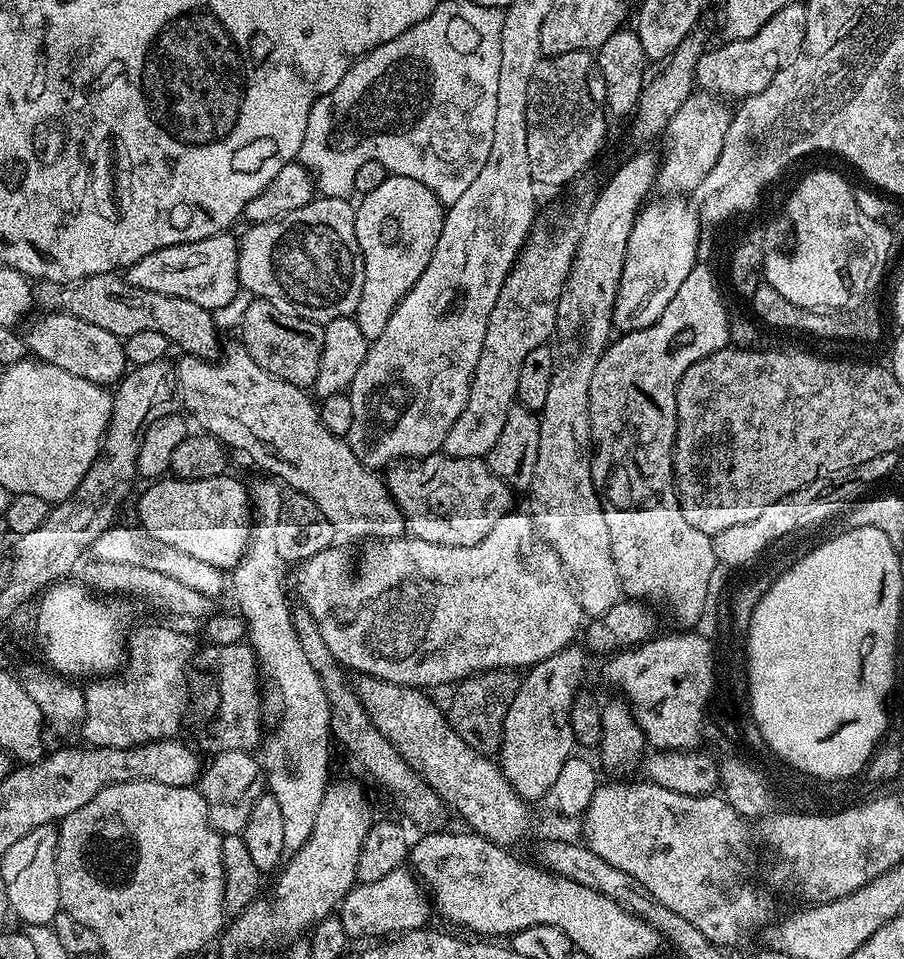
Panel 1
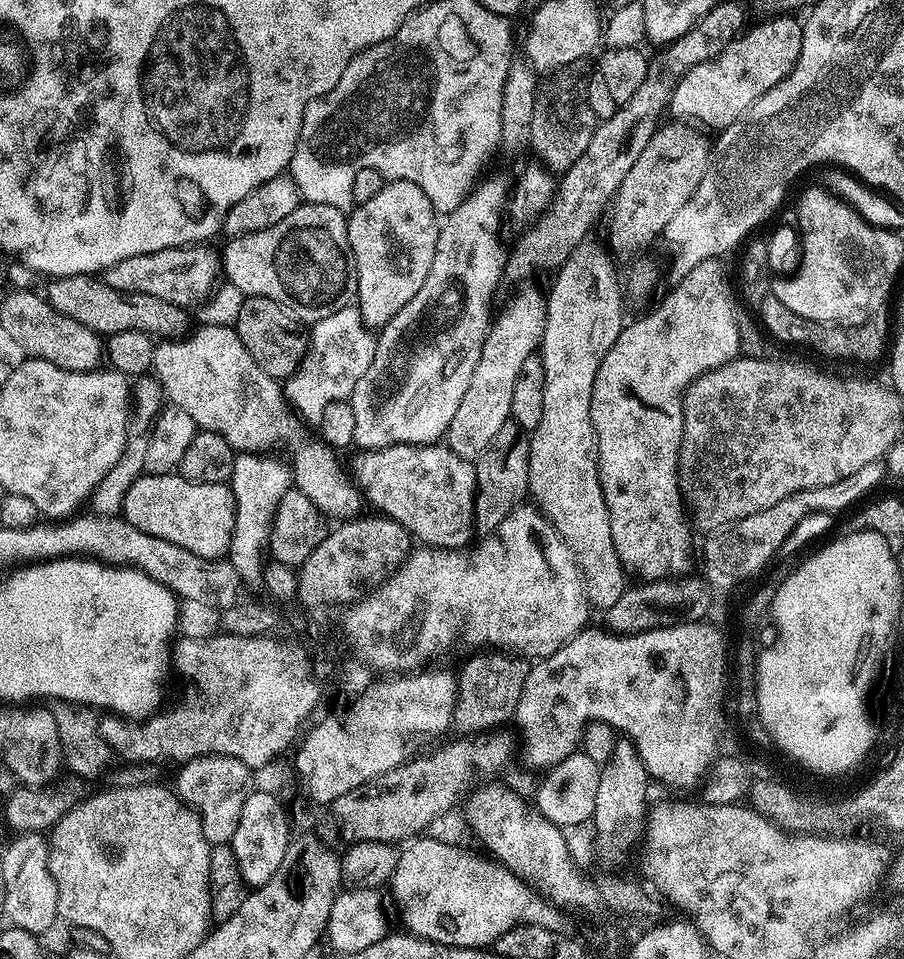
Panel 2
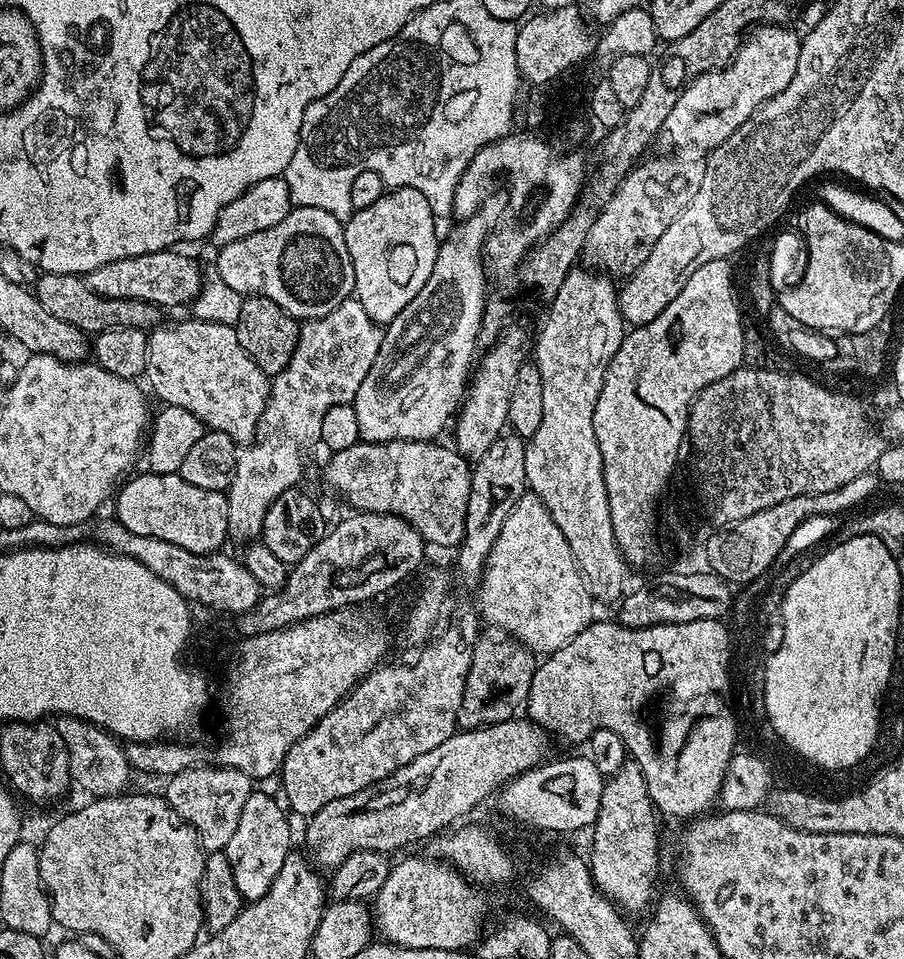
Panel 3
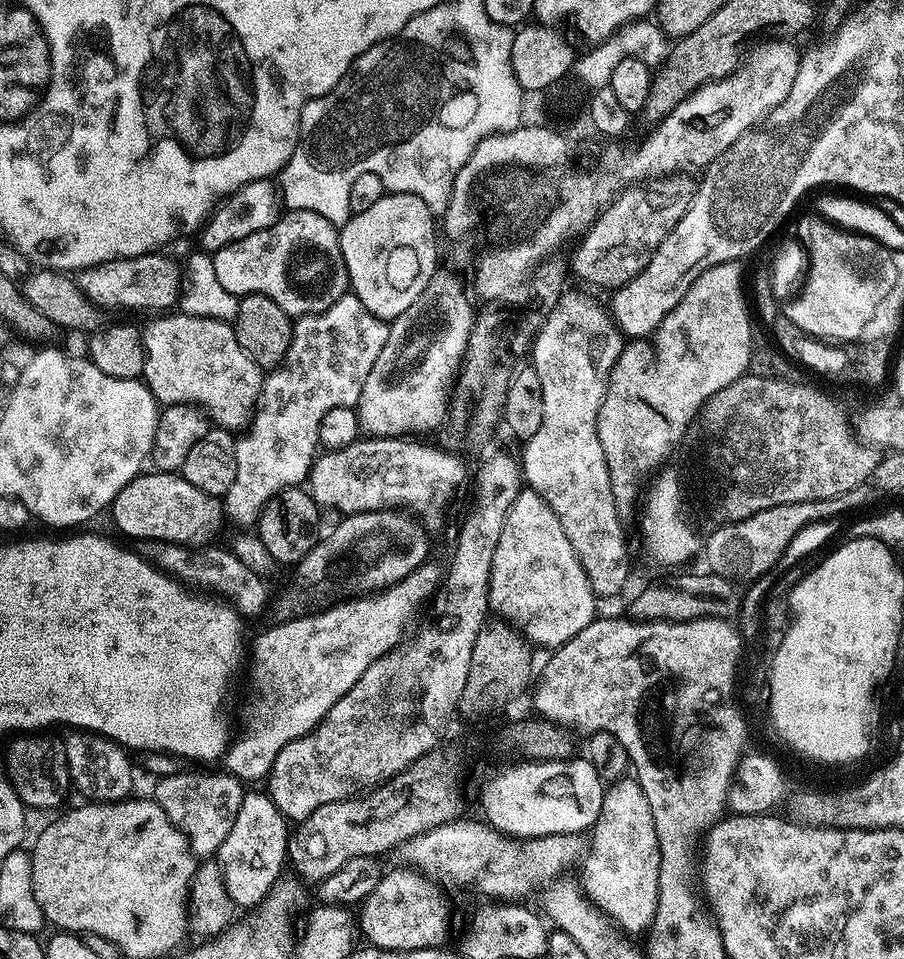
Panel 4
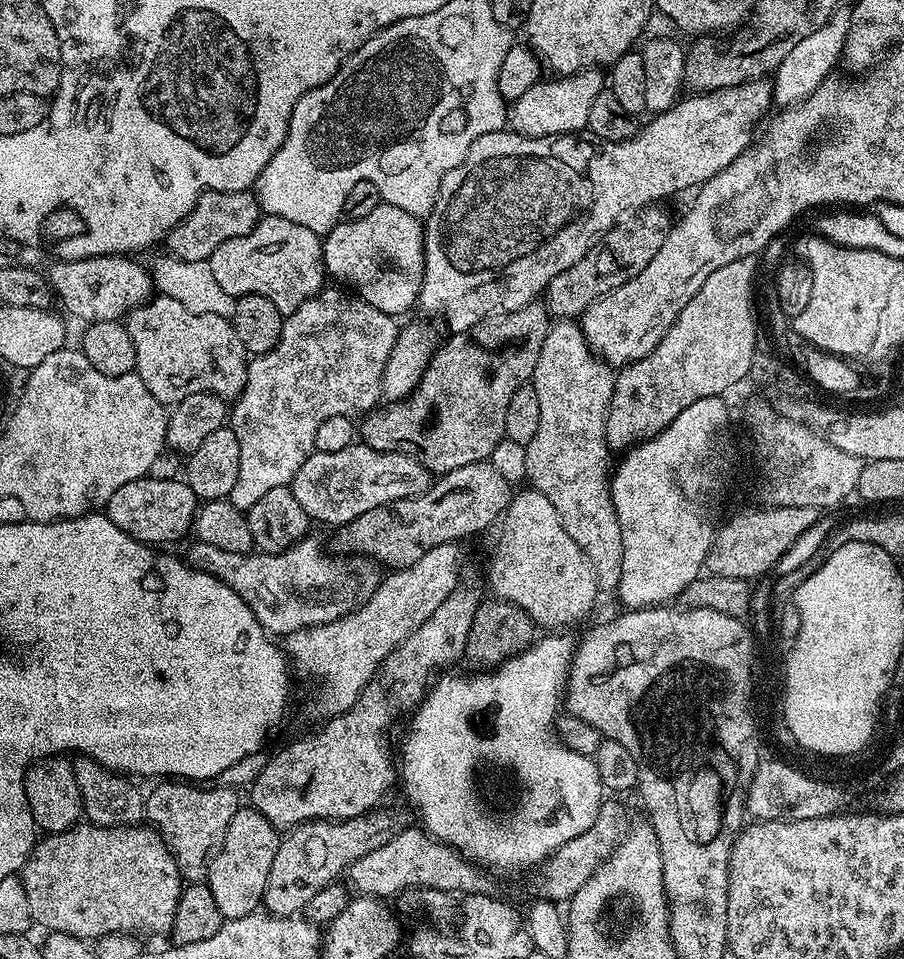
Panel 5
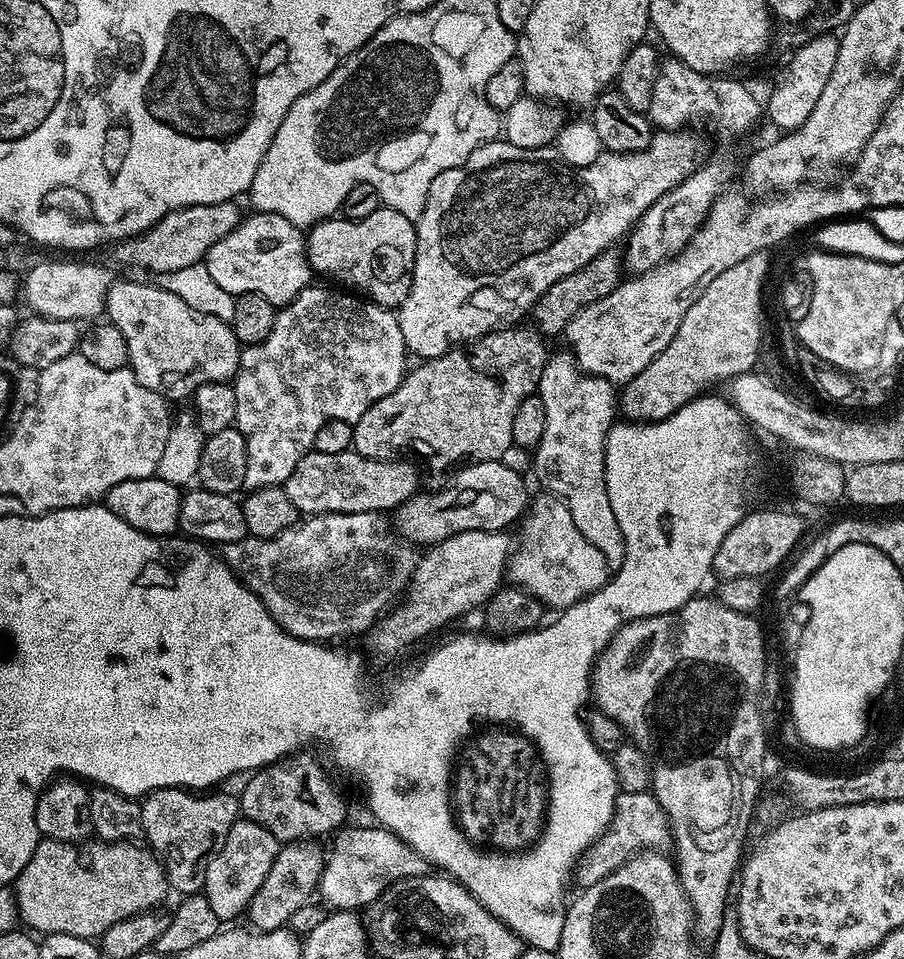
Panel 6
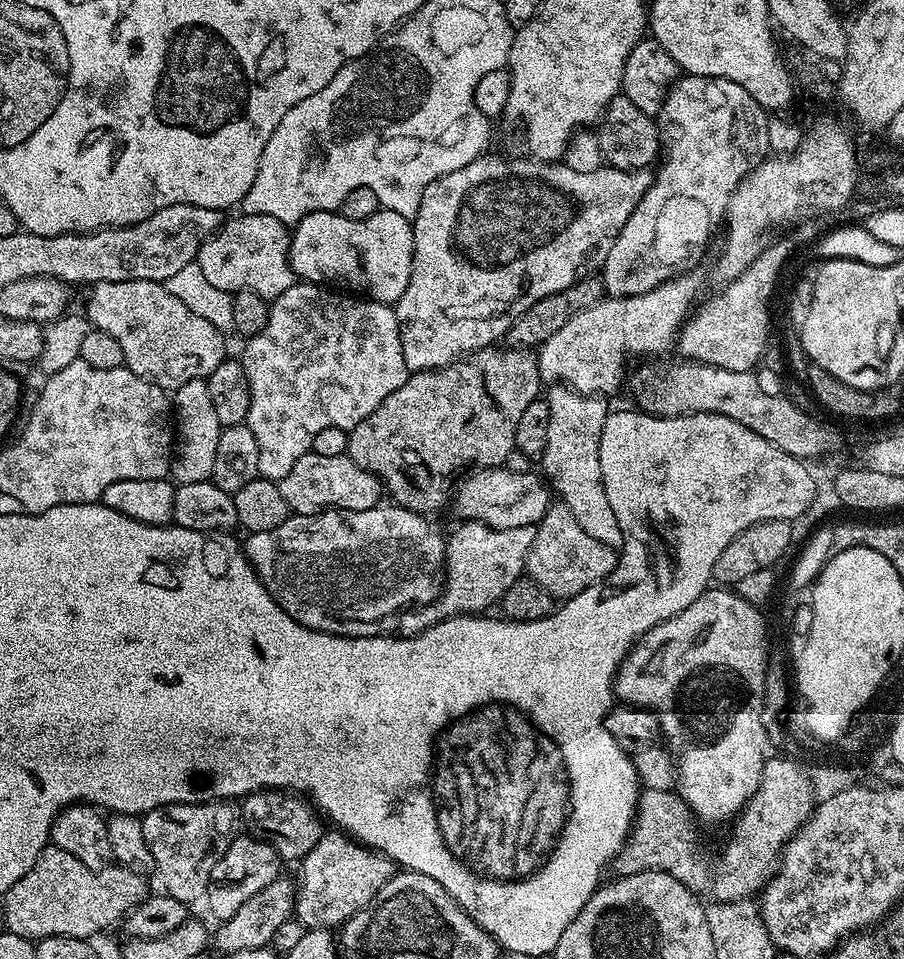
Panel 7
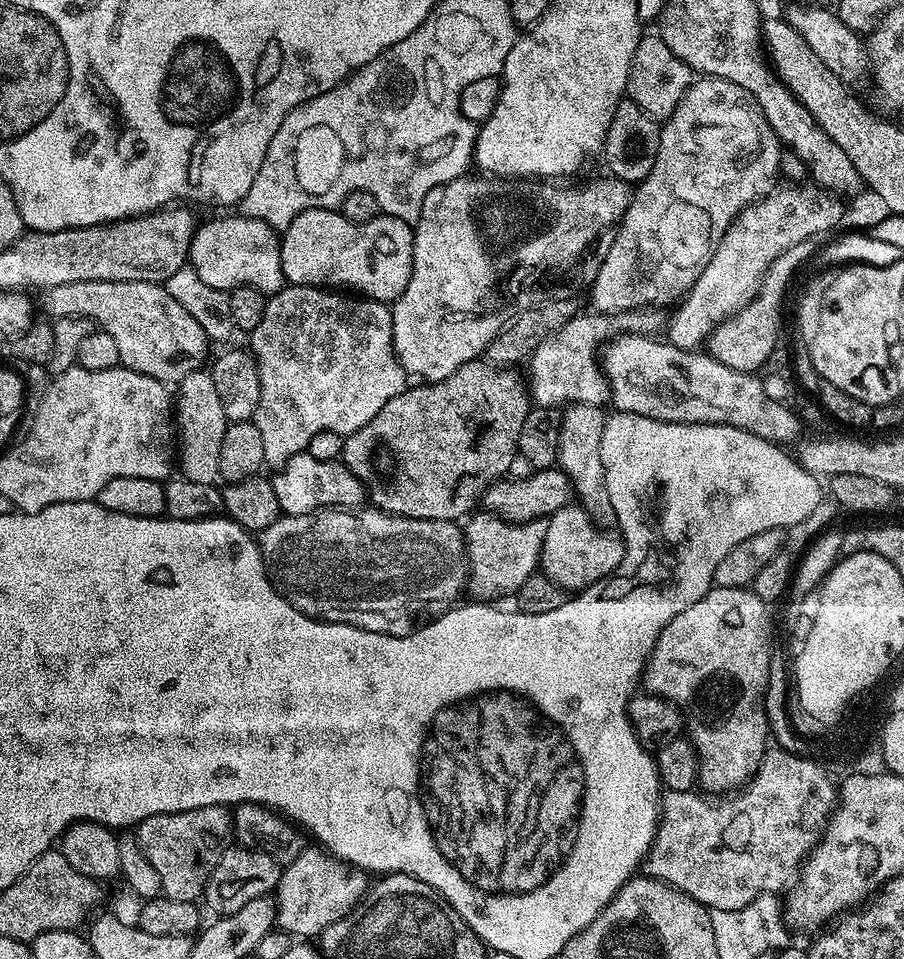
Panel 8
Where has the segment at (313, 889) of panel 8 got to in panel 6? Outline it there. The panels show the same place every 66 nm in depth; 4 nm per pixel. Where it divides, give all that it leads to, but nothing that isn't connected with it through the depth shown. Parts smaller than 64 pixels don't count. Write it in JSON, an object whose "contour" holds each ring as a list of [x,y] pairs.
{"contour":[[[344,826],[331,837],[332,853],[327,853],[320,872],[318,900],[325,909],[338,912],[367,909],[394,882],[411,876],[427,876],[430,865],[404,841],[387,828],[348,828]]]}

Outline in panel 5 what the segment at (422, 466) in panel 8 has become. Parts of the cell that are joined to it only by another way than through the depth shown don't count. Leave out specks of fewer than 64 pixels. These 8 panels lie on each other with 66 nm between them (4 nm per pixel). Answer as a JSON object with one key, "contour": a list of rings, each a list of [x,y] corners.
{"contour":[[[533,302],[525,308],[503,313],[496,322],[496,328],[489,332],[475,333],[477,342],[486,351],[492,352],[489,356],[476,360],[476,344],[471,335],[449,335],[448,345],[445,348],[443,345],[433,356],[419,388],[405,399],[385,403],[385,408],[380,406],[367,413],[362,420],[364,425],[361,423],[358,428],[359,439],[379,452],[401,452],[413,456],[432,474],[453,472],[462,466],[487,461],[495,447],[506,438],[506,410],[510,406],[510,398],[514,398],[516,391],[531,381],[538,366],[542,342],[550,327],[548,306],[543,302]]]}

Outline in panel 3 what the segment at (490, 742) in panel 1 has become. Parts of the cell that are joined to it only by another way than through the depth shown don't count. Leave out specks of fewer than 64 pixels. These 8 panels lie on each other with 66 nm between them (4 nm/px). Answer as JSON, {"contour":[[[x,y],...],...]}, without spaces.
{"contour":[[[496,634],[493,640],[477,639],[472,647],[470,670],[466,674],[466,686],[462,694],[462,706],[458,710],[457,725],[461,729],[484,728],[487,724],[497,724],[503,720],[513,719],[517,715],[516,707],[523,705],[528,698],[530,682],[536,673],[537,657],[529,652],[519,640],[503,634]]]}

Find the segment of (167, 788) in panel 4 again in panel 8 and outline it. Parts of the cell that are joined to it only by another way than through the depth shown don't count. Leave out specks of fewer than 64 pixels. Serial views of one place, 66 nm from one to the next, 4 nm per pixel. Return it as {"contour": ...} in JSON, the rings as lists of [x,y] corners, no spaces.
{"contour":[[[202,806],[198,810],[159,812],[138,826],[142,854],[158,870],[160,891],[169,900],[201,899],[208,875],[219,862],[232,836],[232,812],[225,806]]]}

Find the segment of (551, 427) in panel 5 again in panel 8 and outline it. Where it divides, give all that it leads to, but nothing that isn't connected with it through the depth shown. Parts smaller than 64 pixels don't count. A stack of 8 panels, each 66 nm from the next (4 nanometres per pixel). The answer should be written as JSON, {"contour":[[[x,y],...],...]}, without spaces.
{"contour":[[[569,404],[560,416],[560,433],[558,434],[558,454],[556,464],[560,471],[572,483],[575,499],[581,508],[601,526],[613,523],[610,494],[606,494],[604,485],[604,467],[602,466],[602,430],[605,413],[595,404]]]}

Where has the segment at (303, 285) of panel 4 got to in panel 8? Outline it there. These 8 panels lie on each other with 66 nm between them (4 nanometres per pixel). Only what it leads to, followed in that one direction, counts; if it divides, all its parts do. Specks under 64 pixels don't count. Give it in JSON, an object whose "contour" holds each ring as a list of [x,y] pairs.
{"contour":[[[243,214],[224,216],[221,220],[208,220],[197,227],[190,242],[187,263],[197,271],[207,286],[231,292],[233,288],[250,286],[271,294],[285,287],[282,274],[280,236],[265,220],[250,218]]]}

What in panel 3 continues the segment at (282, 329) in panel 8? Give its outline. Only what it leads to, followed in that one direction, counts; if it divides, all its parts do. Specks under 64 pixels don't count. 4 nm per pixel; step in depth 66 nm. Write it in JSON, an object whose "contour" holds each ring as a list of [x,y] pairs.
{"contour":[[[349,298],[342,306],[335,308],[317,320],[305,320],[300,324],[298,346],[290,358],[290,362],[280,371],[270,384],[268,405],[260,416],[255,440],[243,445],[236,453],[236,469],[232,484],[226,493],[228,498],[228,535],[234,541],[252,542],[263,533],[264,519],[272,503],[286,490],[297,487],[304,472],[304,447],[313,440],[319,441],[322,430],[322,418],[330,406],[350,404],[355,401],[358,386],[362,386],[362,378],[370,374],[370,366],[374,366],[374,358],[378,358],[380,343],[384,340],[381,325],[375,324],[366,314],[359,300]]]}

